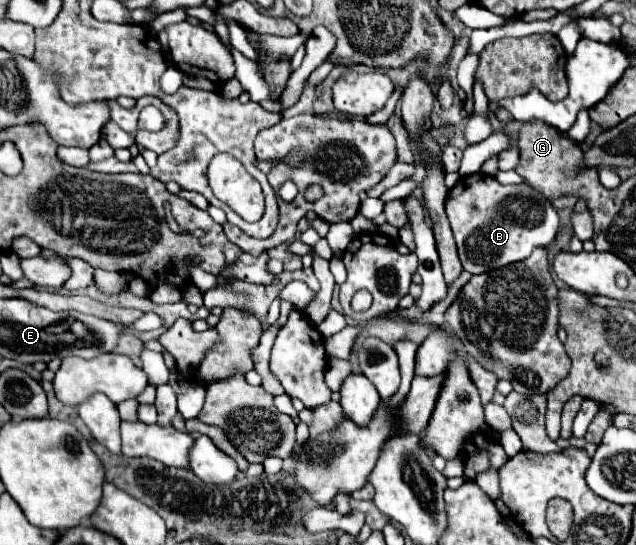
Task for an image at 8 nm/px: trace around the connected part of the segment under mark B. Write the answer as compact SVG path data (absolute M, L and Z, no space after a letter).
M484 173L460 177L446 197L446 213L462 267L472 275L522 261L536 247L550 245L560 231L558 211L532 185L502 185Z

